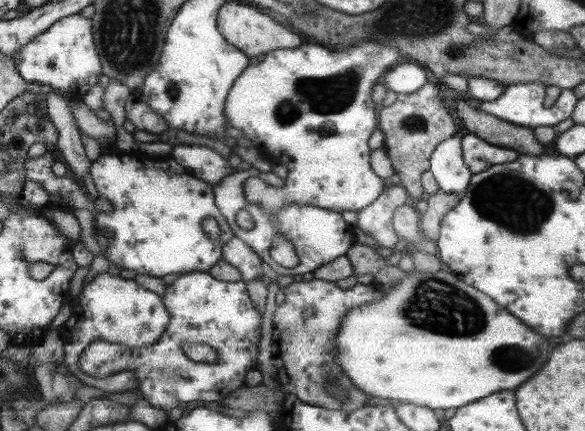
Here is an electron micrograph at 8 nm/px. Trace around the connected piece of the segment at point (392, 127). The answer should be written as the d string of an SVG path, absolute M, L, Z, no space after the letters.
M427 83L412 94L397 94L396 101L380 111L380 128L385 136L384 149L411 201L426 197L422 181L423 174L430 169L430 156L436 146L452 138L458 130L442 92L435 84L430 84L428 88Z

